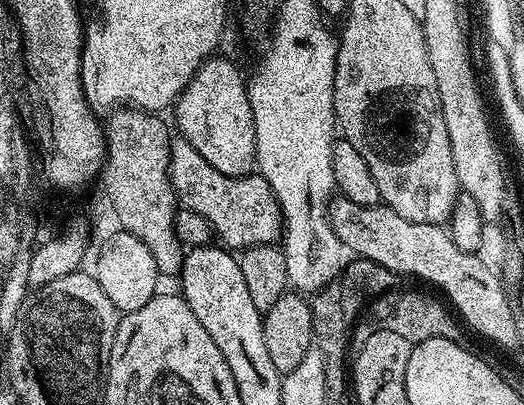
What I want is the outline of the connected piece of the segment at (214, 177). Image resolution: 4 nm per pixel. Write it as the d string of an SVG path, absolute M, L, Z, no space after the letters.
M175 138L171 147L169 179L176 200L183 210L198 213L206 218L213 234L227 248L241 251L250 247L275 244L283 234L283 219L276 195L263 175L253 173L242 178L231 178L222 174L189 142Z

